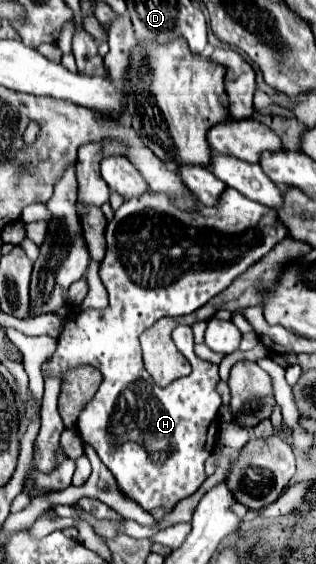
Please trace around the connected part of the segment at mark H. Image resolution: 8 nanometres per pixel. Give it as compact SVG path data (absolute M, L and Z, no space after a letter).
M226 188L214 208L202 206L198 202L196 212L184 212L176 208L164 194L148 194L152 192L126 200L116 210L112 222L108 222L108 252L100 266L100 278L108 290L110 306L106 310L84 310L80 314L70 314L64 332L58 338L58 348L52 354L52 360L42 364L42 376L54 376L64 382L64 372L70 368L88 364L100 370L102 384L92 400L80 410L77 431L114 474L120 490L128 498L136 500L144 510L152 512L154 508L176 506L182 498L194 494L208 478L204 472L204 462L216 444L216 414L222 400L216 392L216 382L220 380L219 367L200 360L194 354L190 326L178 325L172 338L180 352L188 358L192 372L180 380L174 380L174 384L168 384L166 388L156 386L156 382L144 370L138 336L164 316L190 314L206 304L210 300L210 292L214 298L224 288L228 288L236 276L268 254L288 234L288 230L280 222L276 210L244 198L234 188Z

